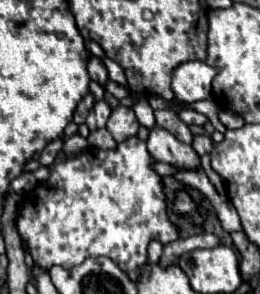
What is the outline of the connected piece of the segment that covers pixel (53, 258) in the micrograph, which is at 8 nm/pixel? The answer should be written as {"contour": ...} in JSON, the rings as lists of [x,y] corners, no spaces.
{"contour":[[[137,136],[119,142],[113,150],[89,148],[75,156],[67,156],[61,150],[47,182],[39,184],[25,196],[17,218],[21,248],[29,250],[35,264],[43,270],[51,270],[53,266],[69,270],[89,256],[107,256],[129,274],[141,270],[149,262],[147,248],[151,240],[169,244],[179,238],[179,228],[167,216],[167,196],[163,192],[163,180],[153,168],[155,162],[157,160],[149,154],[147,144]]]}

